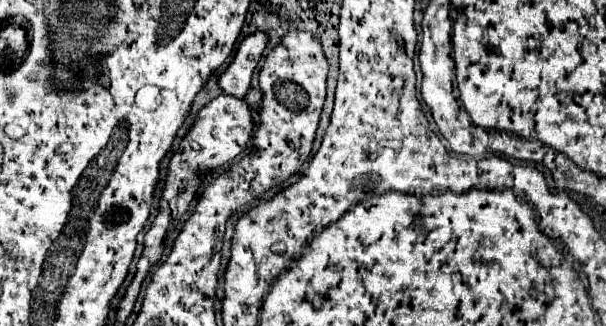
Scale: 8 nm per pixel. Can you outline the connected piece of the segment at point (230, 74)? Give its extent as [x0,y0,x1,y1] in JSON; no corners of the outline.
[218,33,268,99]

